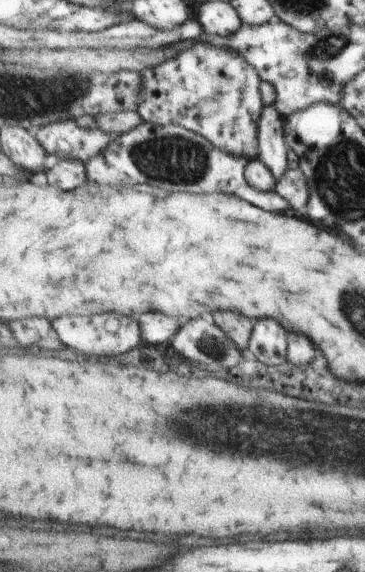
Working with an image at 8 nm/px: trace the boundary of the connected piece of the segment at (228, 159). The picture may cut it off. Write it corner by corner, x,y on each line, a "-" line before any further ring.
147,123
118,135
109,146
86,162
88,180
97,184
148,184
169,192
226,192
269,212
287,212
291,203
275,191
260,191
245,176
248,160
221,150
209,139
179,125

